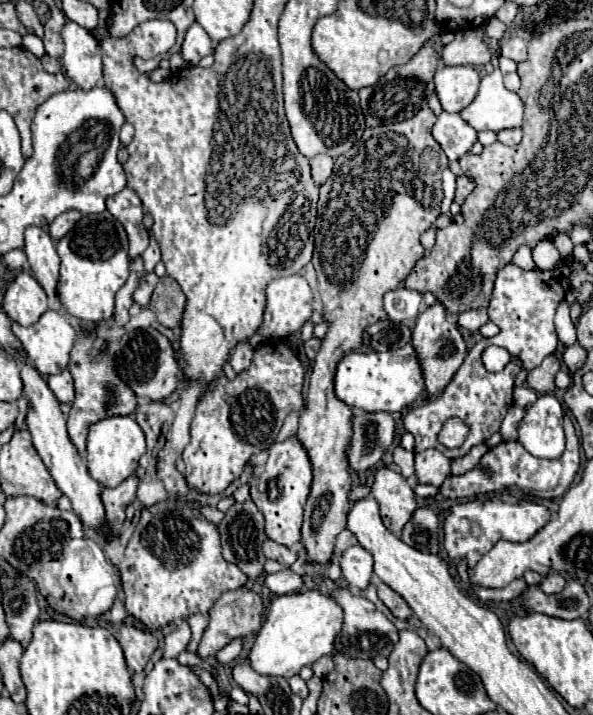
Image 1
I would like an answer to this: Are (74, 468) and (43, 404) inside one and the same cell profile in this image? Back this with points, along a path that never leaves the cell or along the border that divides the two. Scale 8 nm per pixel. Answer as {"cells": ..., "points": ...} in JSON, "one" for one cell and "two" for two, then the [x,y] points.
{"cells":"one","points":[[55,451]]}

